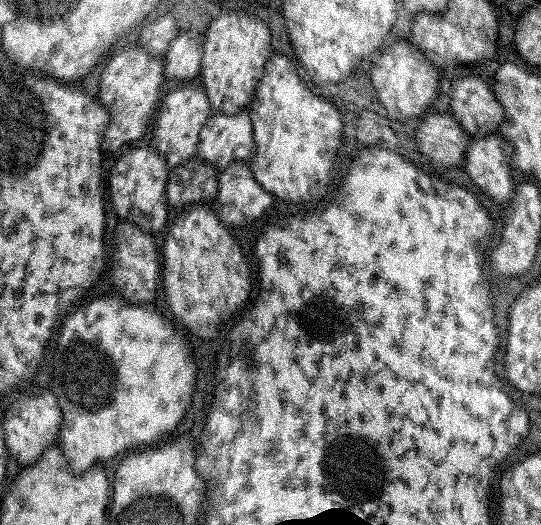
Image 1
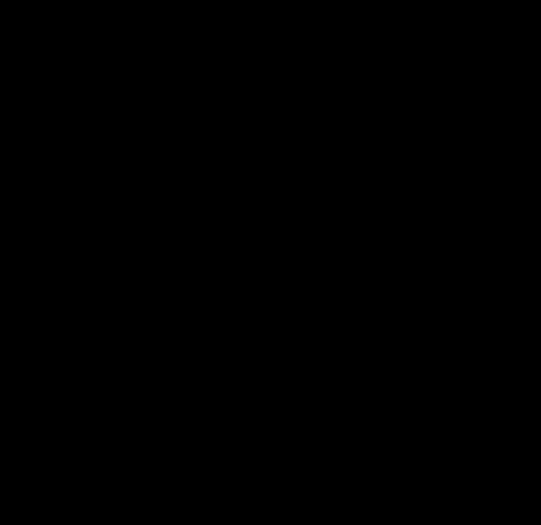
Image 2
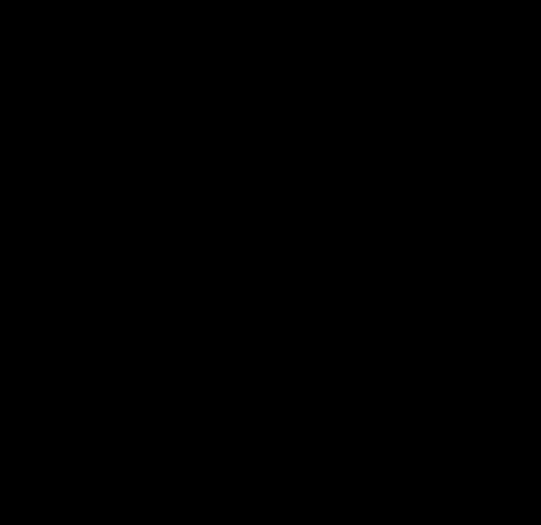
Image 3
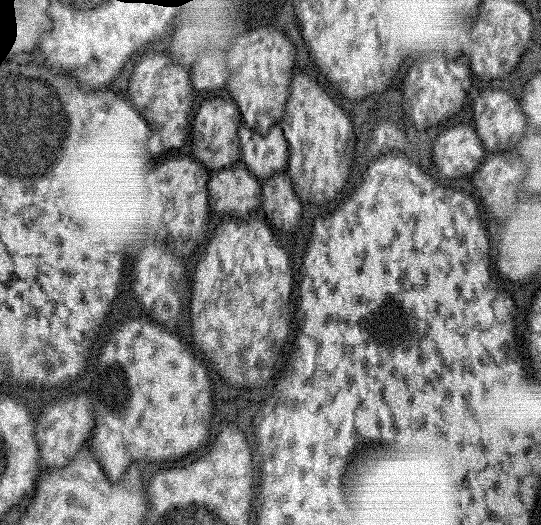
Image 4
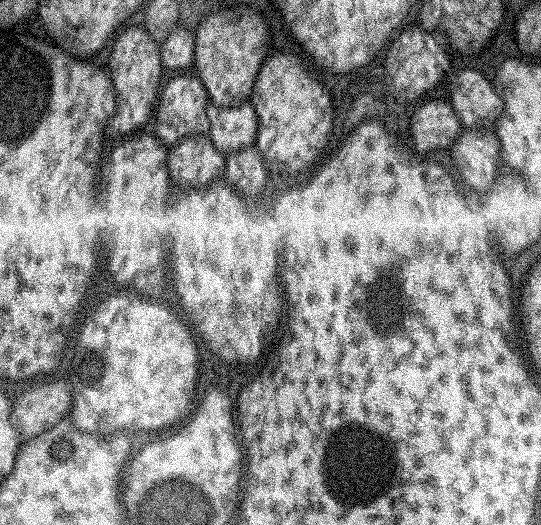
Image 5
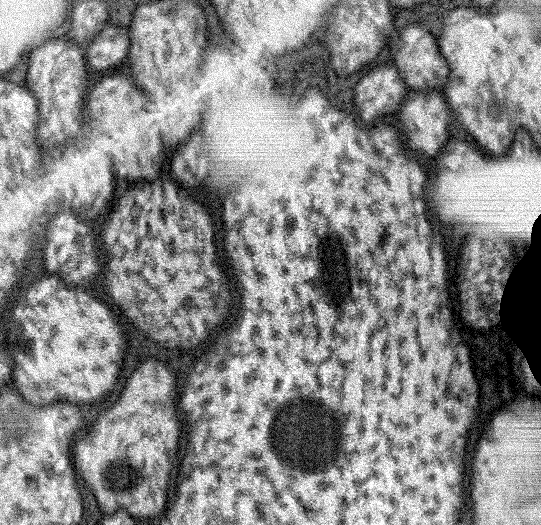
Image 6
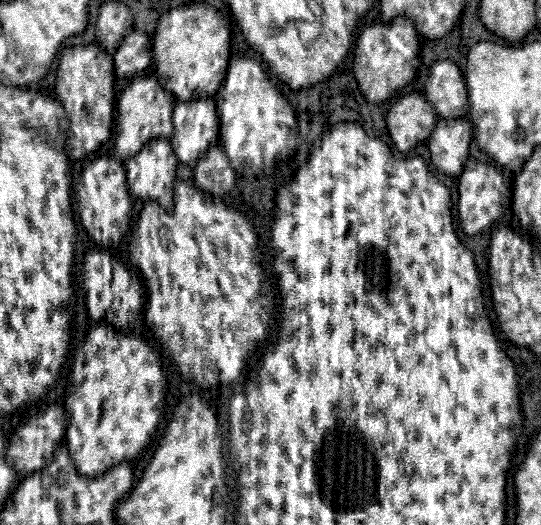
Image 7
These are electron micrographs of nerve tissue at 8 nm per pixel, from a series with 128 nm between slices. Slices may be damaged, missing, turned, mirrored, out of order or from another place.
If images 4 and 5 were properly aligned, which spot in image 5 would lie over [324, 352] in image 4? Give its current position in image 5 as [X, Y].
[308, 337]

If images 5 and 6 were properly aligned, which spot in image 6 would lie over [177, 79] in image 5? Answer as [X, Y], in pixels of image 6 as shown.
[110, 81]

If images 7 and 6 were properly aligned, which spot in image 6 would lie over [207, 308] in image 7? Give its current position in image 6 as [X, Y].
[171, 288]

